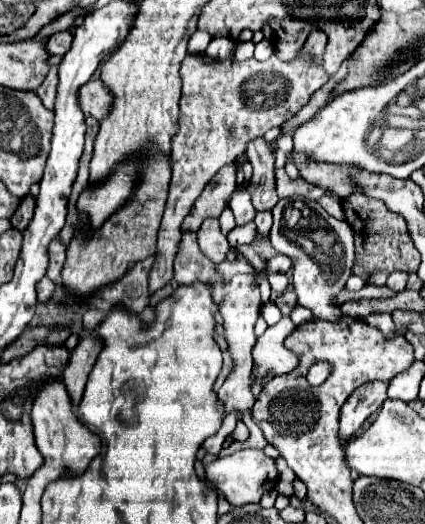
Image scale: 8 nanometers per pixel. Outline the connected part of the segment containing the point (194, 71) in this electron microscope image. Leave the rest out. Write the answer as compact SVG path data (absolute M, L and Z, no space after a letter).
M312 31L310 39L306 41L306 47L302 49L300 57L294 63L282 63L274 55L260 63L256 59L250 61L218 61L210 59L208 55L186 55L180 67L182 77L182 101L180 101L180 131L172 139L172 181L170 181L170 193L166 201L166 211L162 217L162 225L158 231L158 243L156 243L156 261L148 275L150 295L162 289L172 281L172 259L178 251L178 243L182 239L180 225L184 217L190 213L194 201L206 187L206 183L226 165L234 163L236 157L246 149L246 145L256 139L264 137L264 133L272 127L282 125L286 119L292 119L302 105L306 105L318 87L322 87L330 77L320 65L310 65L306 61L308 55L320 57L326 47L326 35L320 31Z

